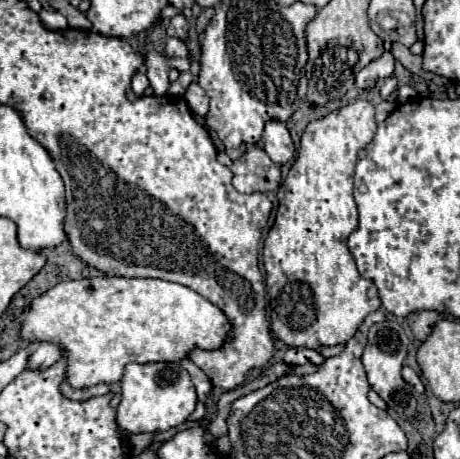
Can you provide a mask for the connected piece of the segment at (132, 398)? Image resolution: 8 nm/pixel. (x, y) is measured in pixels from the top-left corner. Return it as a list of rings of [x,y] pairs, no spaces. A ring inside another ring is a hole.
[[[178,362],[128,364],[122,376],[122,400],[118,406],[118,426],[128,434],[164,432],[180,426],[196,408],[196,390],[188,372]]]

